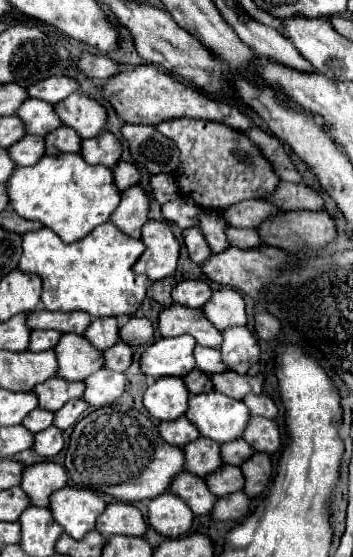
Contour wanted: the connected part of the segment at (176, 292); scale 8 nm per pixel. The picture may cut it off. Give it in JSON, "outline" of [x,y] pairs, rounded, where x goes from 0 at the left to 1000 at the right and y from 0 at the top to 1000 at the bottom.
{"outline":[[[518,503],[490,517],[490,539],[535,553],[569,553],[598,535],[603,517],[581,503]]]}

